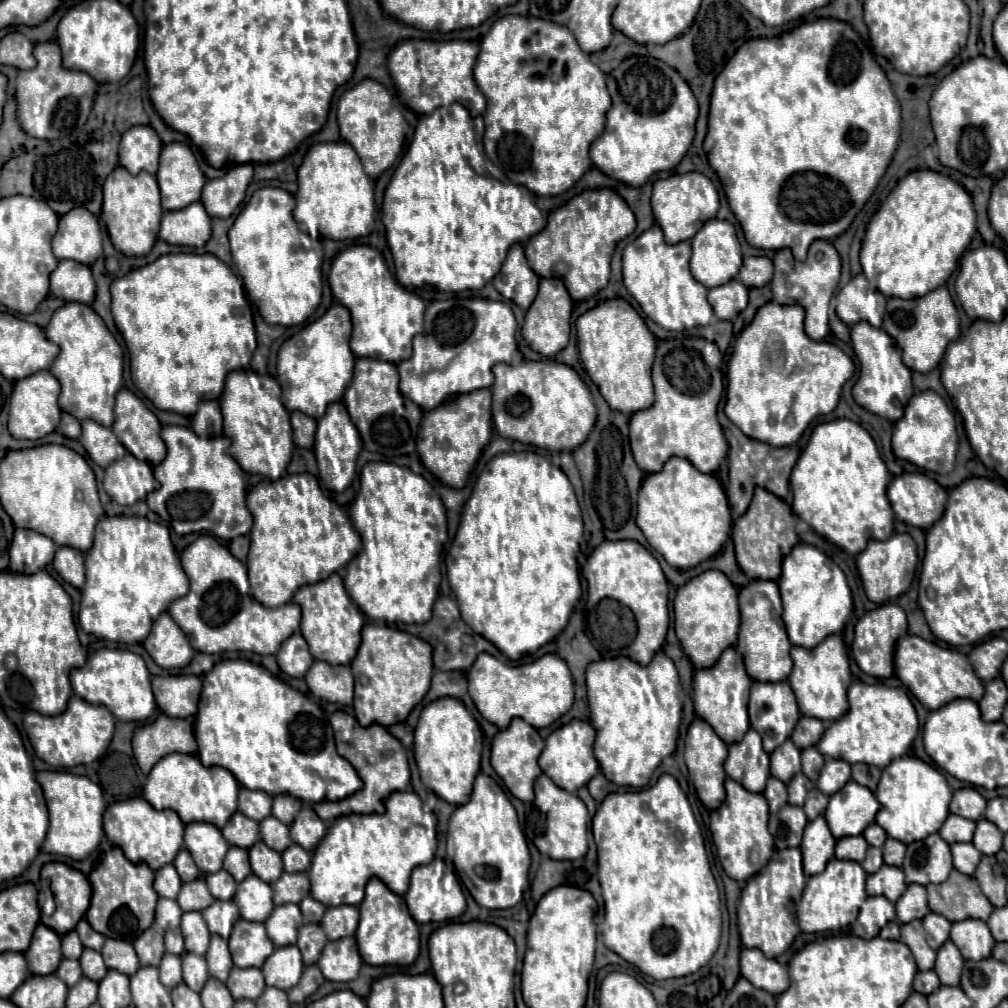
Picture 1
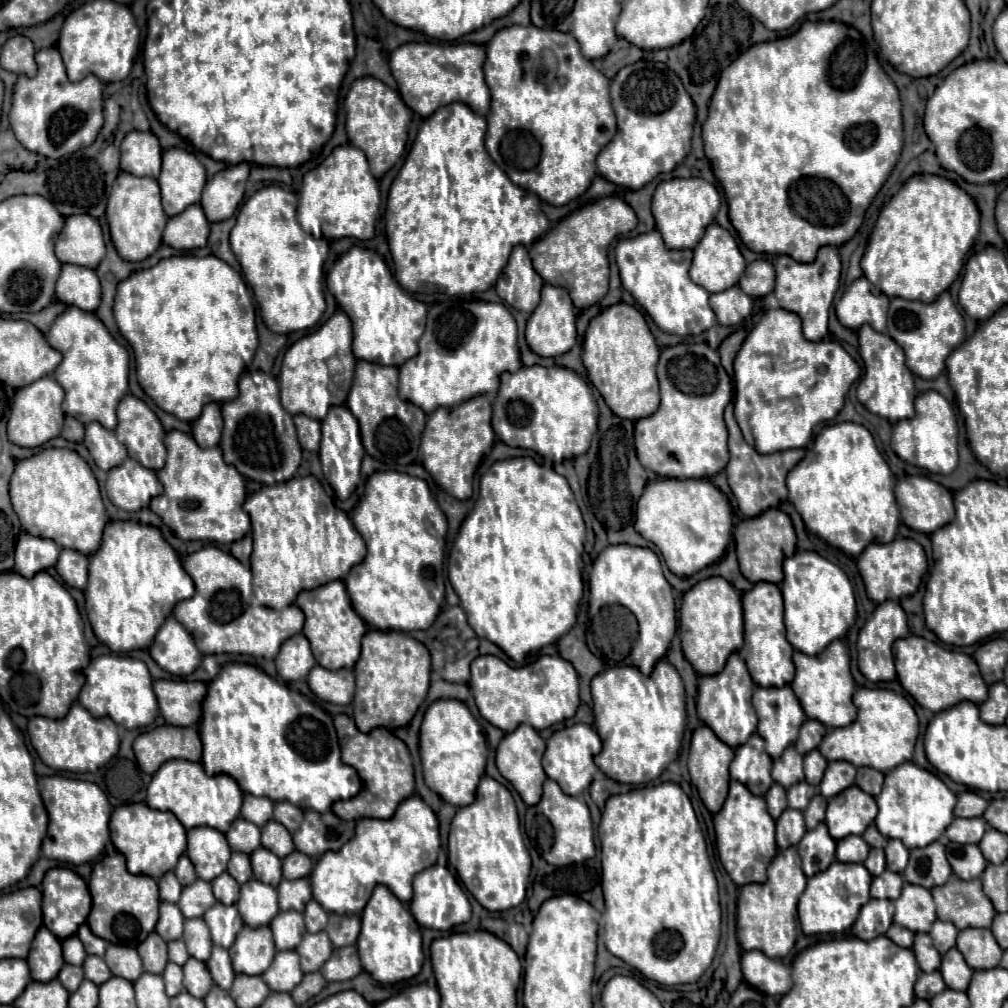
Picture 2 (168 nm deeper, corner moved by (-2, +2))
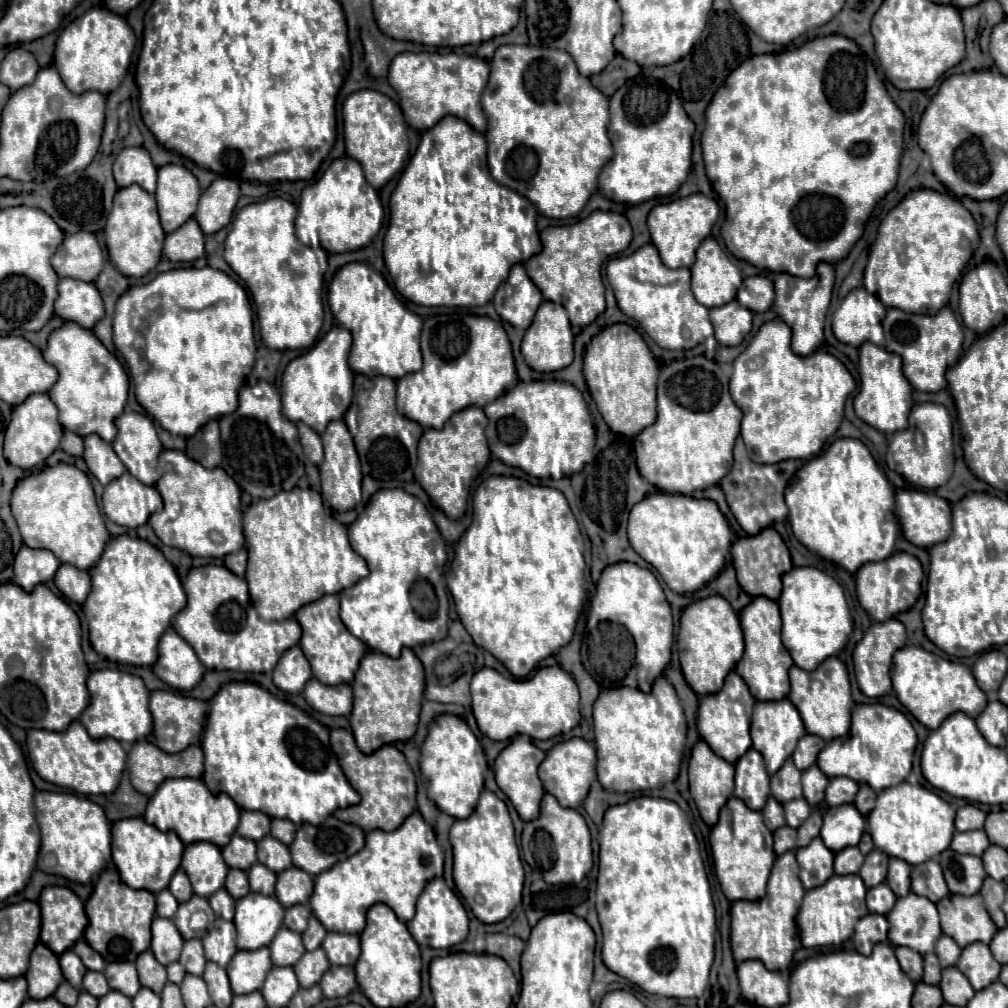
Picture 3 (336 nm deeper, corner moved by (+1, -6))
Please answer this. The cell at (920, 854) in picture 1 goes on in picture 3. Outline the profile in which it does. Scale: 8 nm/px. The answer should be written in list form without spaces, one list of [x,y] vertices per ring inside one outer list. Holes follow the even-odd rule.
[[[925,861],[921,865],[915,865],[911,871],[911,889],[917,895],[925,895],[933,903],[949,895],[947,883],[943,879],[941,865],[937,861]]]

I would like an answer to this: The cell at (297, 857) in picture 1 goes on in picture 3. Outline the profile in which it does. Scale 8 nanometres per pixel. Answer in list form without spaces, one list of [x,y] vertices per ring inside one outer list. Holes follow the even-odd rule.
[[[291,867],[277,875],[275,897],[283,907],[289,907],[289,903],[307,903],[311,893],[313,893],[313,877],[309,873]]]

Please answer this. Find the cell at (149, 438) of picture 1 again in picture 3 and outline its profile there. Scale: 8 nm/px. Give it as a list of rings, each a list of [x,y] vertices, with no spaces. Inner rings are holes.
[[[123,413],[117,419],[117,437],[113,449],[133,477],[145,485],[155,485],[159,479],[157,457],[161,453],[161,441],[153,427],[153,421],[139,413]]]

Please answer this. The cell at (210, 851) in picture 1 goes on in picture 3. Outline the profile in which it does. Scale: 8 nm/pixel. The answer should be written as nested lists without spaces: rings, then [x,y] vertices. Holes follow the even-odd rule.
[[[191,843],[183,853],[183,871],[193,883],[193,893],[211,897],[225,883],[229,867],[221,859],[221,849],[213,843]]]

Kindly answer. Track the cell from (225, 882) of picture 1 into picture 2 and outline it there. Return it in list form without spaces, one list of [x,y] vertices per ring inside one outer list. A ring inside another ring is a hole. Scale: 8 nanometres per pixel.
[[[222,873],[220,877],[216,877],[212,881],[212,889],[214,889],[214,897],[224,903],[224,905],[232,905],[238,899],[238,891],[240,885],[236,883],[236,879],[232,879],[228,873]]]

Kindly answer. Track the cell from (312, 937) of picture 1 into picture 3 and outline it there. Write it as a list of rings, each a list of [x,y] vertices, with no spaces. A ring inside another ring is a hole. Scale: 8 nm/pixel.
[[[319,947],[315,951],[307,951],[295,965],[295,975],[299,979],[301,987],[313,987],[321,981],[321,975],[329,969],[329,959],[325,955],[325,951]]]

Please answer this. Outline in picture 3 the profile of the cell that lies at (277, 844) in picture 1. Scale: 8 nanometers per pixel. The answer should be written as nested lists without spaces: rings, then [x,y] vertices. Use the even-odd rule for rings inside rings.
[[[267,835],[257,843],[257,859],[259,863],[265,863],[265,867],[269,867],[273,873],[281,873],[291,867],[289,847],[273,839],[271,835]]]

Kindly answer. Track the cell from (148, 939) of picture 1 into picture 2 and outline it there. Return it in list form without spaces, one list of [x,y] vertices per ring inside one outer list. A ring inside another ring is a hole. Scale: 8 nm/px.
[[[152,931],[152,935],[148,935],[148,939],[138,945],[138,955],[144,963],[144,971],[160,975],[168,963],[166,941],[156,931]]]

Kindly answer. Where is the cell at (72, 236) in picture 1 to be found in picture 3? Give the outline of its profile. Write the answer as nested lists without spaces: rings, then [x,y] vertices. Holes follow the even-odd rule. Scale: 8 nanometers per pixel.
[[[79,231],[73,235],[65,235],[61,247],[51,259],[51,265],[59,277],[93,283],[103,269],[103,253],[95,235]]]

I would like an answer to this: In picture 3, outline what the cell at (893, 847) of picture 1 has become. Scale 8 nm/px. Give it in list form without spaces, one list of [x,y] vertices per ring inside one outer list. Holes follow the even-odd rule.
[[[889,859],[889,871],[887,871],[887,881],[891,891],[897,895],[897,897],[905,897],[909,895],[911,887],[909,887],[909,871],[911,871],[911,865],[901,861],[901,859]]]

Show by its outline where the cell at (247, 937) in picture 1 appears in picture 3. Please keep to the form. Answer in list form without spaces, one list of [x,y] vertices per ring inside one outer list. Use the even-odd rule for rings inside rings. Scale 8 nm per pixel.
[[[261,947],[255,951],[237,951],[237,955],[229,961],[227,975],[235,995],[247,995],[261,989],[265,975],[271,971],[271,955],[269,947]]]

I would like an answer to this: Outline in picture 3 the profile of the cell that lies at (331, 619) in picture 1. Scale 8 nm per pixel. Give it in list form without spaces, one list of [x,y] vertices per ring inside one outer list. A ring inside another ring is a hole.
[[[325,595],[313,603],[307,603],[295,613],[295,619],[303,627],[301,637],[301,649],[305,657],[309,659],[309,665],[313,669],[313,677],[321,683],[337,685],[337,683],[353,683],[353,675],[359,667],[361,657],[365,655],[367,647],[363,641],[359,641],[355,635],[349,633],[349,629],[341,623],[339,617],[339,599],[337,595]]]

